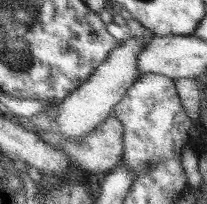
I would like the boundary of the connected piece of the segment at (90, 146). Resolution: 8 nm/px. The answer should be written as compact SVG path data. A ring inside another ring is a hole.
M112 112L111 116L91 134L76 141L64 138L57 130L40 130L36 132L36 136L44 143L56 148L56 150L62 150L64 154L67 154L72 164L77 165L79 169L87 171L91 177L95 177L99 173L109 173L120 166L124 154L123 133L121 123Z

